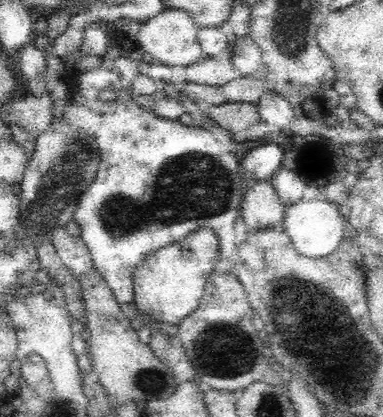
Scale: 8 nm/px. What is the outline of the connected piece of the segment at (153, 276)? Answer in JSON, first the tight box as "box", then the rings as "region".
{"box":[133,227,219,325],"region":[[[200,227],[179,242],[152,251],[133,272],[134,299],[140,314],[178,325],[200,305],[208,277],[219,260],[219,241],[211,227]]]}

